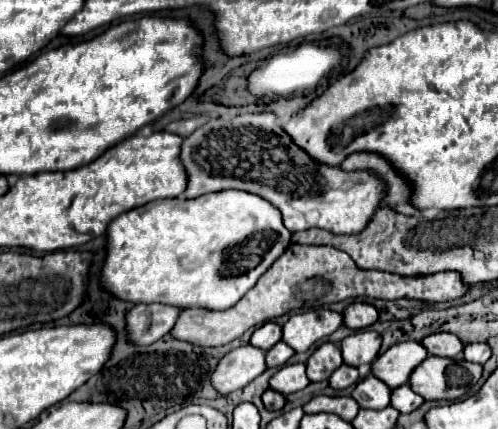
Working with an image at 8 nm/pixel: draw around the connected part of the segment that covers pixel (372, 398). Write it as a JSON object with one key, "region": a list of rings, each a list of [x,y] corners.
{"region":[[[367,376],[365,380],[361,380],[357,384],[357,388],[351,394],[361,408],[373,408],[373,410],[381,410],[385,406],[389,406],[389,398],[391,398],[391,388],[385,386],[385,382],[377,380],[375,376]]]}

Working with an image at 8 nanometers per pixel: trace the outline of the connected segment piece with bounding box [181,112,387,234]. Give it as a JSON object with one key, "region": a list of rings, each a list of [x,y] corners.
{"region":[[[273,112],[243,114],[229,122],[211,120],[185,138],[181,160],[189,172],[187,198],[205,192],[237,188],[257,194],[277,206],[293,232],[323,228],[333,234],[359,234],[387,196],[387,184],[375,170],[343,170],[313,160],[277,124]]]}

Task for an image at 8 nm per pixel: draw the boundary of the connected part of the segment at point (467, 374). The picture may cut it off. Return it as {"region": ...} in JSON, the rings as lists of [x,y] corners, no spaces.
{"region":[[[427,356],[409,378],[411,388],[425,400],[457,400],[479,382],[481,364],[471,364],[463,356]]]}

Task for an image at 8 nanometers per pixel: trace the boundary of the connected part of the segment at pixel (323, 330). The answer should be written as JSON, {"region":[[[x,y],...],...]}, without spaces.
{"region":[[[329,308],[297,312],[283,326],[283,342],[287,342],[295,352],[305,352],[317,340],[333,334],[339,326],[343,326],[343,314]]]}

